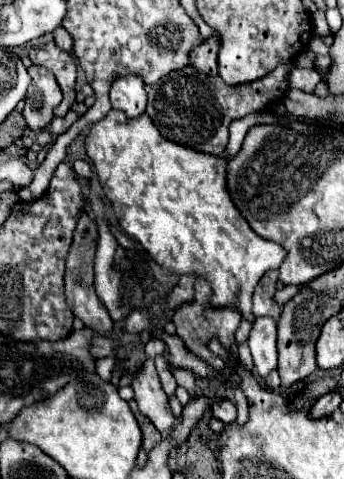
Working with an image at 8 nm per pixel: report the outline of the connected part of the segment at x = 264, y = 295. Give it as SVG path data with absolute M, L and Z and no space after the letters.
M268 271L256 291L254 291L254 315L256 317L272 317L274 321L280 319L280 313L282 313L282 305L274 301L274 293L276 293L276 283L278 283L278 271Z

